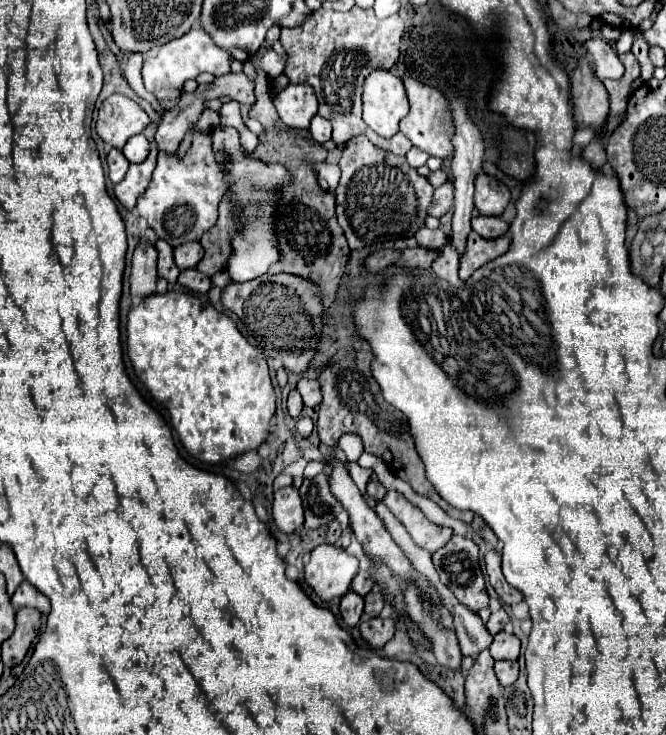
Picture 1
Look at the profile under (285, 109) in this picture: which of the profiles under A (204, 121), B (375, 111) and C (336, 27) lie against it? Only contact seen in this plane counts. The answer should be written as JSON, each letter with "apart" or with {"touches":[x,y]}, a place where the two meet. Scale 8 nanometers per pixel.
{"A":"apart","B":"apart","C":{"touches":[313,91]}}

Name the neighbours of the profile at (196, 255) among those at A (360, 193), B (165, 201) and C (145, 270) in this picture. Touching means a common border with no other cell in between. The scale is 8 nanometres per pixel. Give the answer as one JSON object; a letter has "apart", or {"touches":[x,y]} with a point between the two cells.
{"A":"apart","B":{"touches":[185,242]},"C":"apart"}

